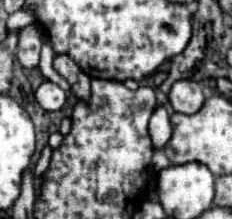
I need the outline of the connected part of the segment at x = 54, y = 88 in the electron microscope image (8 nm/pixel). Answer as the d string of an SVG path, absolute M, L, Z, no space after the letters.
M43 81L43 83L39 85L39 89L35 91L35 97L37 97L39 105L41 105L43 109L47 109L47 111L57 111L57 109L61 109L61 107L65 105L65 99L67 99L65 91L63 91L59 85L51 83L51 81Z

